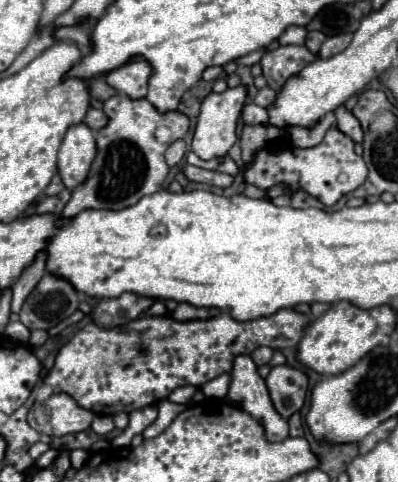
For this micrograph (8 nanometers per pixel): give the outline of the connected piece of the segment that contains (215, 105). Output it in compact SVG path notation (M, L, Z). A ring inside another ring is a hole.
M236 87L236 89L226 89L224 93L210 93L200 109L198 115L198 123L194 129L194 137L192 137L192 151L208 161L208 159L218 159L224 157L232 145L236 143L236 125L238 125L238 113L242 111L242 105L246 101L246 87Z

